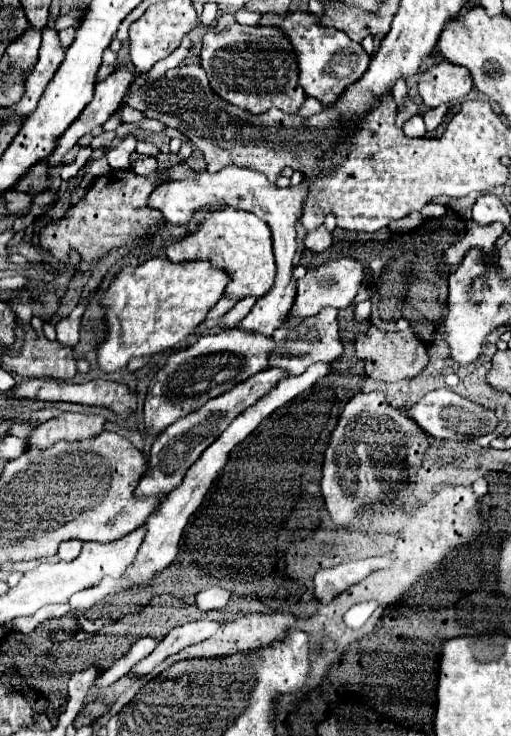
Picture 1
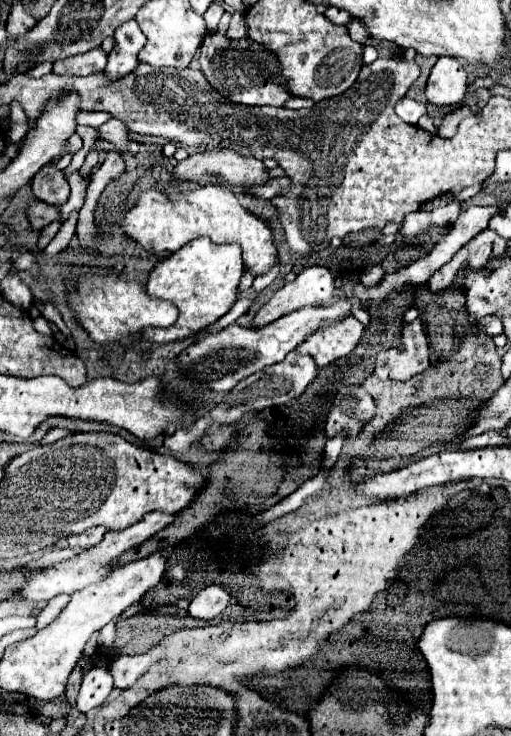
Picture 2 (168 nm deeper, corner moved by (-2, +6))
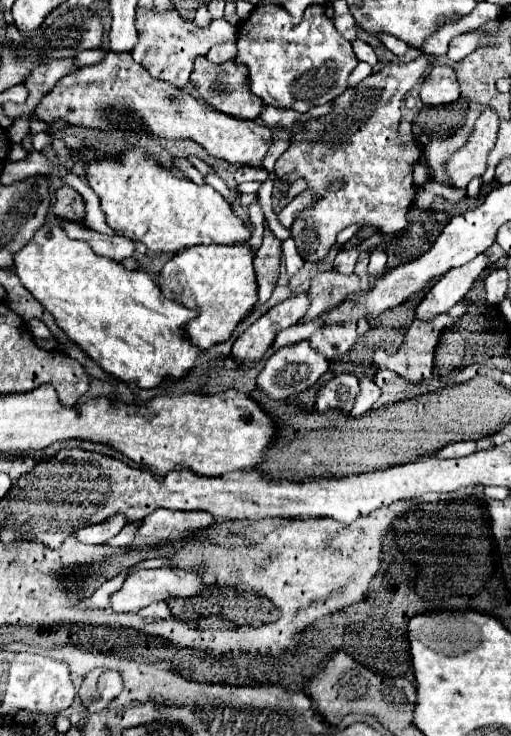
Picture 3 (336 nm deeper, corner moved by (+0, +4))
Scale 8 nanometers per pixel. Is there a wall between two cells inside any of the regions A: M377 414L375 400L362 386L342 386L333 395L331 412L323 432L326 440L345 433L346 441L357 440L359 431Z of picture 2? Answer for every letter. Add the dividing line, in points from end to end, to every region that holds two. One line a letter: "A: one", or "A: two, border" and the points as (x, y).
A: one

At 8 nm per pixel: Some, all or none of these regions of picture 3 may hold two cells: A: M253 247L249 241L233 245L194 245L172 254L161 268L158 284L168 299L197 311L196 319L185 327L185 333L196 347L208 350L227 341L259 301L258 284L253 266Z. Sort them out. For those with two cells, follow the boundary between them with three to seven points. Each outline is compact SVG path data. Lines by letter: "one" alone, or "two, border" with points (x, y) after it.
A: one

